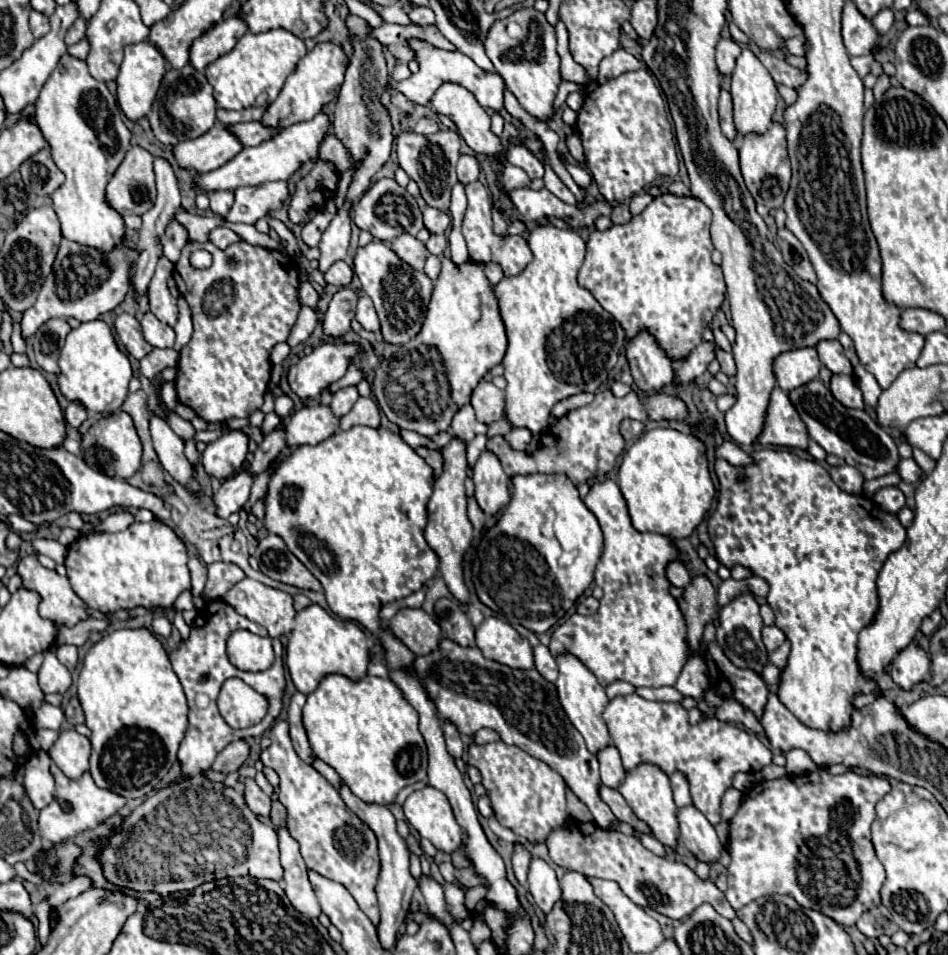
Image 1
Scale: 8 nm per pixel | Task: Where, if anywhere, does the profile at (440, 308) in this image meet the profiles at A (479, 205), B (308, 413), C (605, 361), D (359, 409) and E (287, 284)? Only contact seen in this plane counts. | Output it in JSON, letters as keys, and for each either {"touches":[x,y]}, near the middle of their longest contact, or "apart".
{"A":{"touches":[476,260]},"B":"apart","C":{"touches":[502,322]},"D":{"touches":[376,403]},"E":"apart"}

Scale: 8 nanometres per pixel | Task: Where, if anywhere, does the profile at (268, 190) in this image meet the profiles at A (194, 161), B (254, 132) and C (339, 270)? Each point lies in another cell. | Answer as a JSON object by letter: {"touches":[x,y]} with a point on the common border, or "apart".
{"A":"apart","B":"apart","C":"apart"}

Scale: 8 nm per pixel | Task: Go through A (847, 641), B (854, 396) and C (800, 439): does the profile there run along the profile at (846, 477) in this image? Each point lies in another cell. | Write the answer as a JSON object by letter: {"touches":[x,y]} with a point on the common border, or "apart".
{"A":{"touches":[839,486]},"B":"apart","C":"apart"}

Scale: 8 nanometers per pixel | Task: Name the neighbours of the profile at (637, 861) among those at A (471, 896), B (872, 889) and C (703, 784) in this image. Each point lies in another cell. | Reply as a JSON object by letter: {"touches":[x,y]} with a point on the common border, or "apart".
{"A":"apart","B":{"touches":[728,901]},"C":"apart"}

